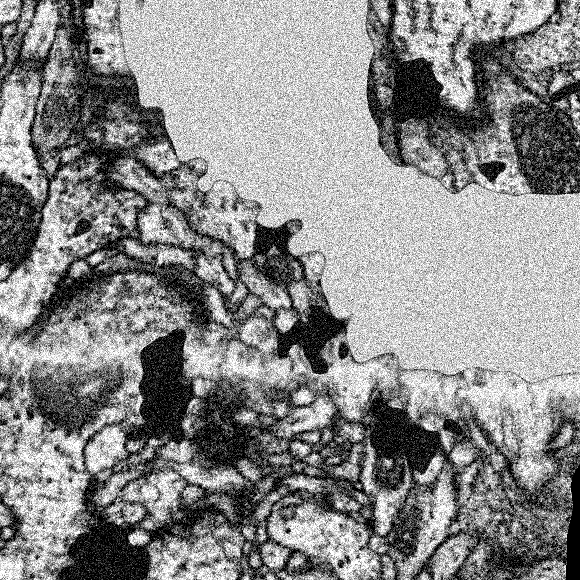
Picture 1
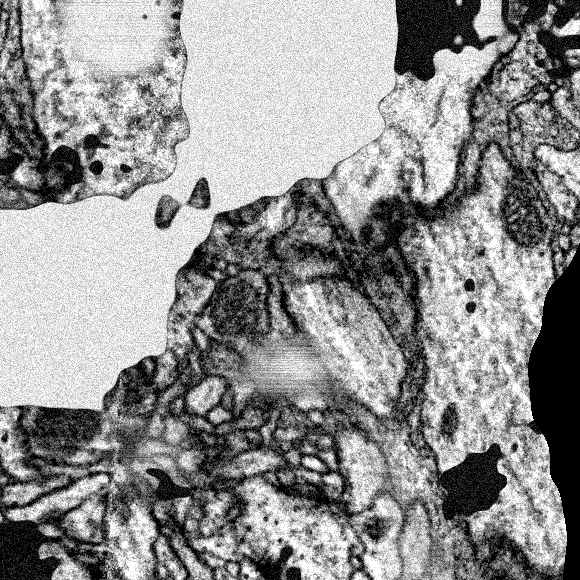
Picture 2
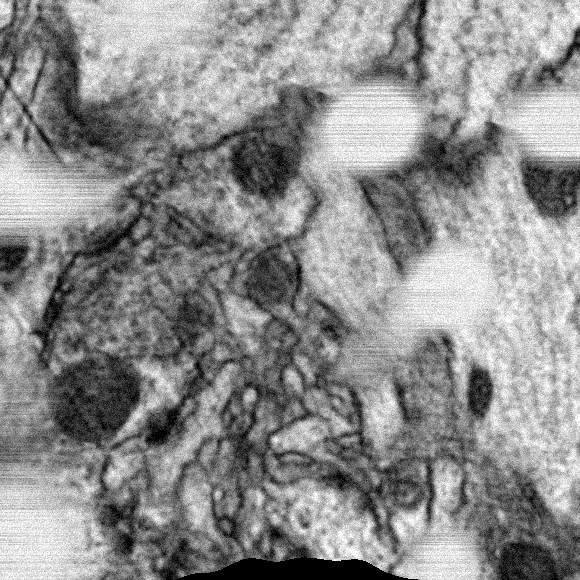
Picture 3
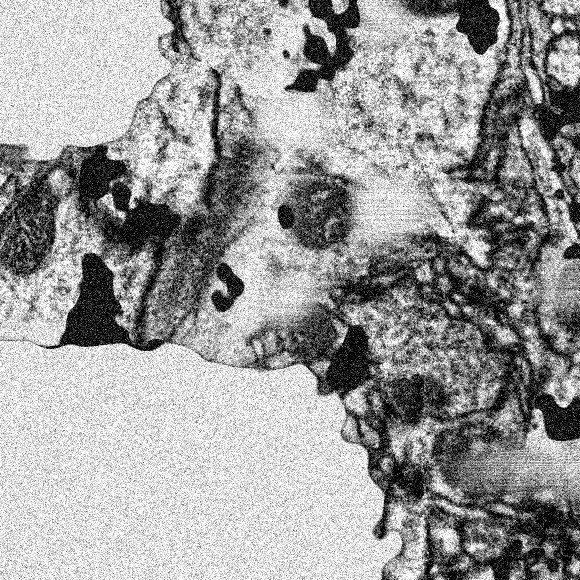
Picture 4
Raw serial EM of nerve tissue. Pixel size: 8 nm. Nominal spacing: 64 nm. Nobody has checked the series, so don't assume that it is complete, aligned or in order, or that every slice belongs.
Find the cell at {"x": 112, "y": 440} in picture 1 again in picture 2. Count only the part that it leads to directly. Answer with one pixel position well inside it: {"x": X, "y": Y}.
{"x": 85, "y": 525}

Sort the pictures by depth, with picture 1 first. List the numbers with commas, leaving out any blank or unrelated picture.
1, 3, 4, 2

